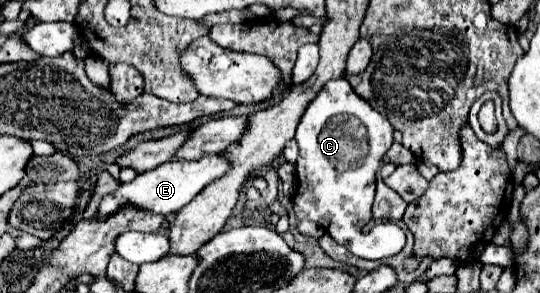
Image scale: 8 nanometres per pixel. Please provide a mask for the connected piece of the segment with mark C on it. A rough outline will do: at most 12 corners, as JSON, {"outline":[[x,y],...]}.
{"outline":[[341,77],[307,104],[295,216],[355,256],[375,174],[383,114]]}

